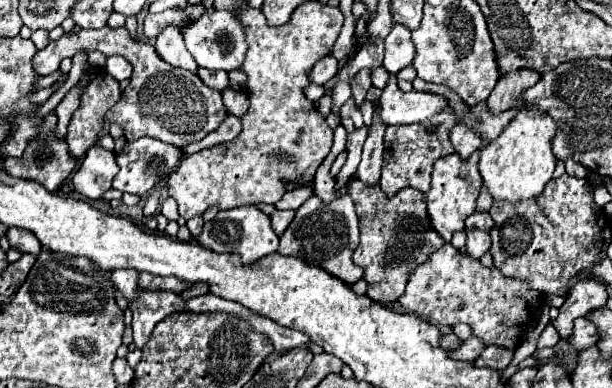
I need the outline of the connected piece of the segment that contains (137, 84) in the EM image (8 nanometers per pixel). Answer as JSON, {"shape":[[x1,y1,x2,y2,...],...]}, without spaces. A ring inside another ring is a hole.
{"shape":[[125,27,81,29,71,35,65,33,61,39,49,41,49,45,43,51,37,51,33,67,39,75,51,75,59,71,61,59,73,57,79,51,101,51,103,55,121,55,133,65,131,83,123,91,121,99,113,105,113,109,109,109,109,115,105,117,103,135,109,133,111,123,117,123,123,129,127,141,135,141,147,135,163,143,183,147,193,141,201,141,207,133,215,131,227,117,227,109,217,89,207,87,195,73,171,67,163,59,157,59,155,47,143,41,133,41]]}

